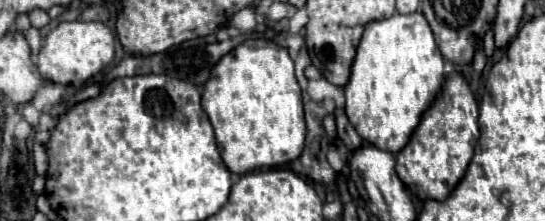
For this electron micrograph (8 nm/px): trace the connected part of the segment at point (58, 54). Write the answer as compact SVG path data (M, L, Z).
M61 22L45 38L37 58L37 70L45 80L61 86L81 88L89 78L103 72L115 58L115 38L101 22Z

